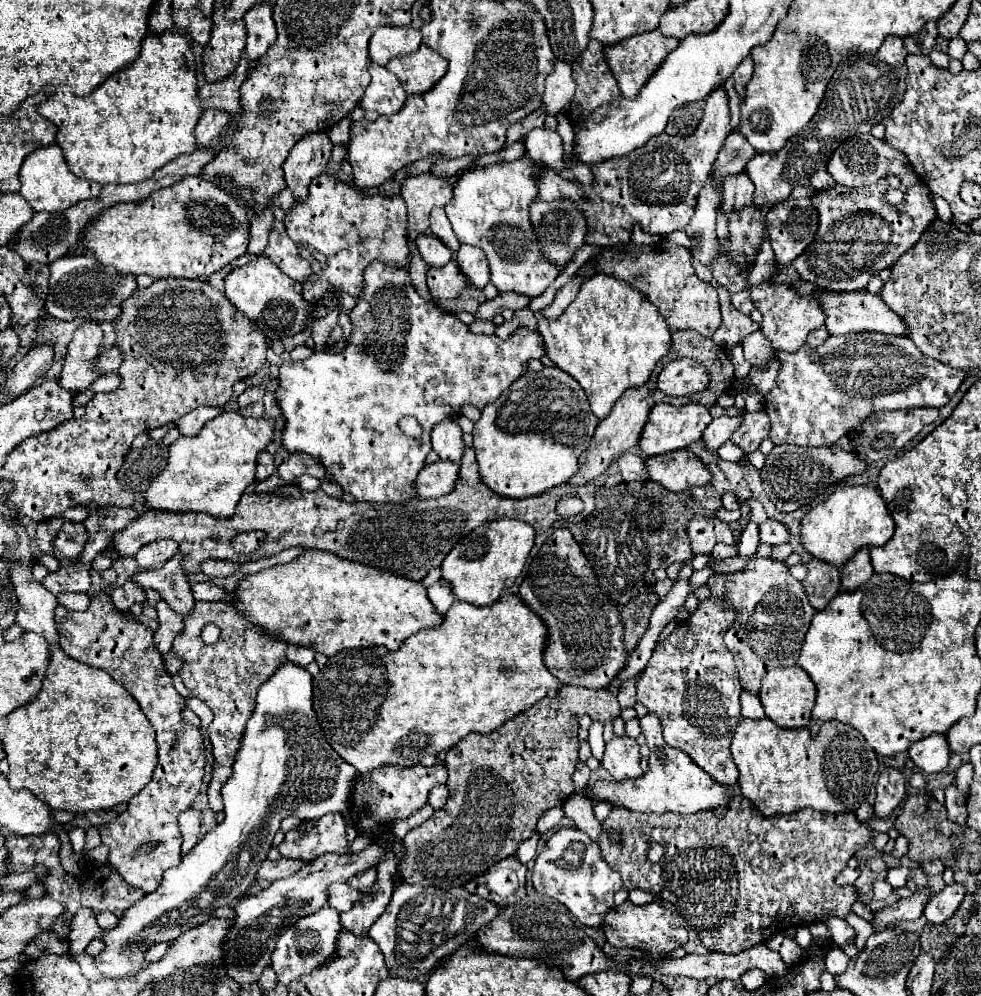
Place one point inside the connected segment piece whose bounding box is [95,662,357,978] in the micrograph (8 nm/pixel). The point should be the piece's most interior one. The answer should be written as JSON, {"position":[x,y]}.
{"position":[284,766]}

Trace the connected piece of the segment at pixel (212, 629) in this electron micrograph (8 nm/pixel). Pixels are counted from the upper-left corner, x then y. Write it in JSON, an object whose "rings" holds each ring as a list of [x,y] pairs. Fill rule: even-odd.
{"rings":[[[208,624],[202,630],[201,636],[206,645],[214,644],[220,636],[220,629],[214,624]]]}

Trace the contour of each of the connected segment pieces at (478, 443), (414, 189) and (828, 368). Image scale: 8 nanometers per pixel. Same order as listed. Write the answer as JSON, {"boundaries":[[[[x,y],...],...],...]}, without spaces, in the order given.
{"boundaries":[[[[549,366],[541,372],[527,372],[519,376],[519,380],[515,380],[507,392],[501,392],[495,402],[485,404],[481,418],[475,422],[473,450],[477,454],[483,482],[499,496],[507,498],[537,496],[559,484],[565,484],[571,476],[577,474],[579,458],[589,448],[597,424],[599,420],[589,408],[585,390],[567,372]]],[[[435,174],[409,176],[401,186],[409,210],[409,230],[425,232],[429,228],[431,208],[443,208],[453,198],[453,186],[457,178],[441,178]]],[[[859,332],[829,336],[823,346],[803,346],[797,352],[777,350],[781,364],[775,386],[765,394],[765,412],[771,418],[771,442],[795,446],[831,446],[843,438],[855,424],[877,410],[899,408],[941,408],[959,390],[965,380],[963,370],[955,370],[943,362],[927,358],[907,336],[883,336],[879,332]]]]}

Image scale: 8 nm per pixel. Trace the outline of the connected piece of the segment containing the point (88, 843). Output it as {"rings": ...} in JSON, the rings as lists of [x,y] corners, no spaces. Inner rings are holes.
{"rings":[[[87,828],[85,830],[85,846],[83,846],[83,852],[89,852],[89,850],[93,850],[95,846],[99,846],[101,844],[101,838],[99,838],[99,830],[97,828]]]}

